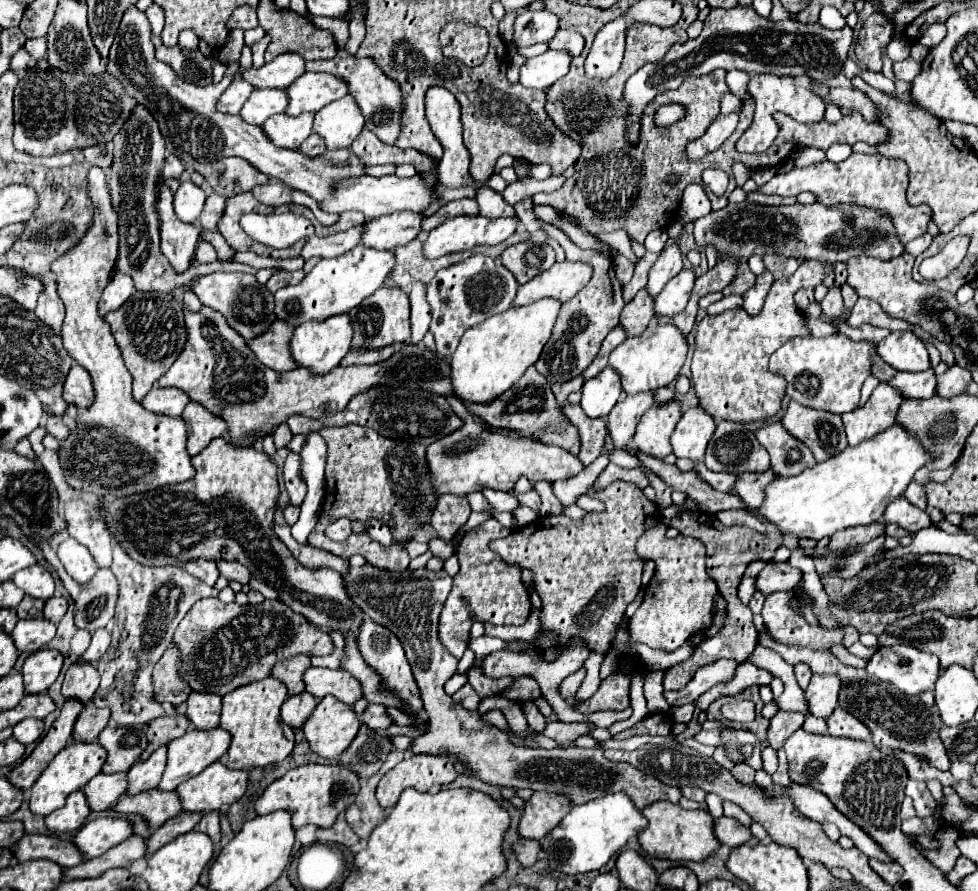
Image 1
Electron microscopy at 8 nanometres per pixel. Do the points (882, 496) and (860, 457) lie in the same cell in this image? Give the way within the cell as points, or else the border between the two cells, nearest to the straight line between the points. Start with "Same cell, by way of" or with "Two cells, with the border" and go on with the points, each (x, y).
Same cell, by way of (870, 477)

